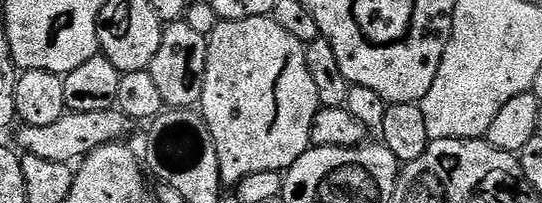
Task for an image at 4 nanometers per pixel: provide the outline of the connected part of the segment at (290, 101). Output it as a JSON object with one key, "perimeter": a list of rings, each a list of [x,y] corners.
{"perimeter":[[[274,17],[219,21],[207,40],[205,85],[199,98],[203,120],[213,133],[217,161],[224,184],[236,185],[255,173],[286,172],[311,147],[313,117],[320,105],[317,85],[309,77],[307,48],[277,25]]]}

